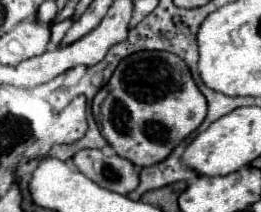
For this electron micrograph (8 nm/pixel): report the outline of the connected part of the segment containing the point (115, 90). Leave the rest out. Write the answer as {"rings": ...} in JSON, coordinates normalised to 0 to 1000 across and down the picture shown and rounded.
{"rings":[[[521,245],[483,264],[429,368],[383,415],[352,472],[352,538],[383,594],[383,632],[437,717],[506,774],[552,792],[621,764],[720,632],[736,632],[789,547],[789,462],[736,377],[736,349],[697,274],[659,245]]]}

